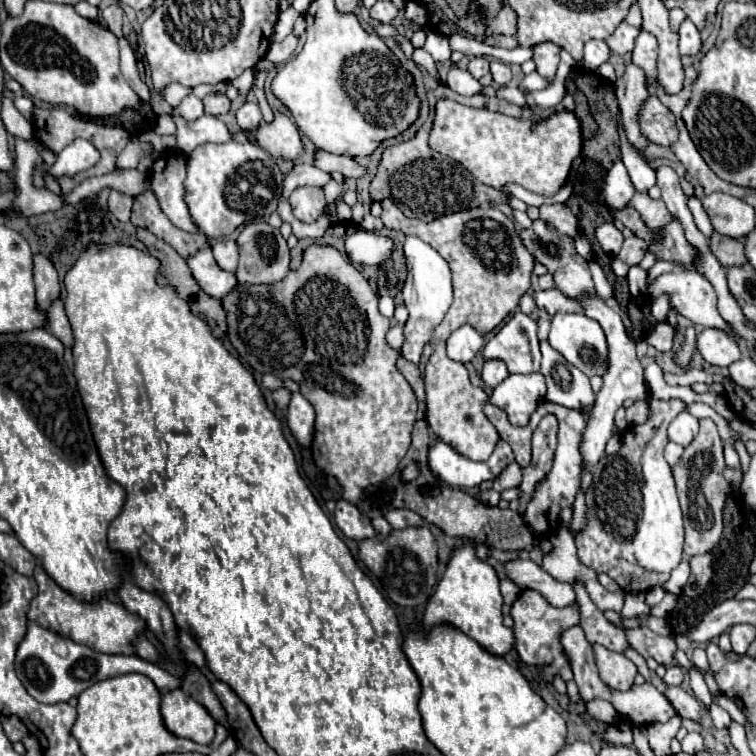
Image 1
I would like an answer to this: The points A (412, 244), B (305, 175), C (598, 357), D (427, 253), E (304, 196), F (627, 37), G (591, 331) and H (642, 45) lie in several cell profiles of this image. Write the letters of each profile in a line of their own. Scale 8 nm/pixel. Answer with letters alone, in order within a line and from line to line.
A D
B
C G
E
F
H

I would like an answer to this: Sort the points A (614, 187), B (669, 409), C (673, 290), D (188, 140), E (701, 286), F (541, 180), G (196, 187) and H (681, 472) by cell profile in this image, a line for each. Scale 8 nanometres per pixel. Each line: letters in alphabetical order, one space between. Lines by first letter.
A
B
C E
D
F
G
H

